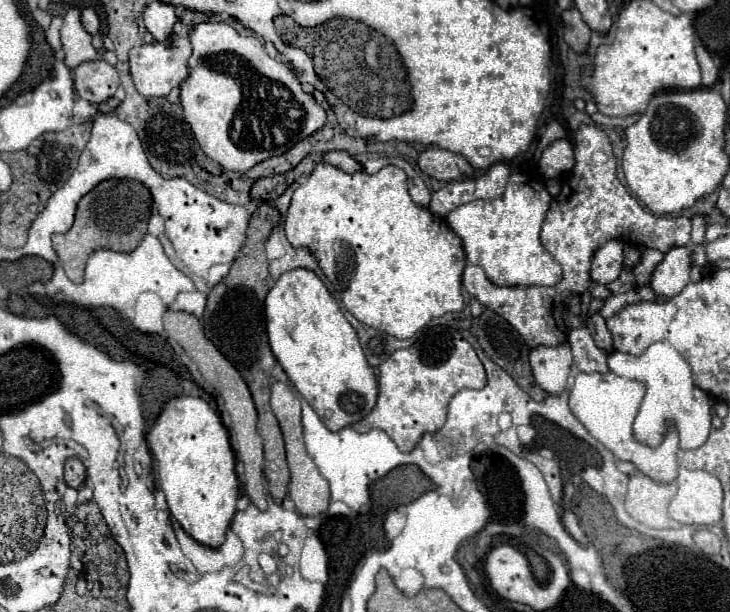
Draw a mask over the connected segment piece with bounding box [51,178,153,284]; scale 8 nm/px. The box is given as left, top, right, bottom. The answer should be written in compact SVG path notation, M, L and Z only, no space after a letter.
M105 180L97 184L89 194L85 194L77 206L75 222L69 232L55 234L53 248L65 268L65 274L71 282L83 282L83 270L89 254L99 248L115 252L133 252L143 236L147 234L147 222L151 216L151 194L137 180Z

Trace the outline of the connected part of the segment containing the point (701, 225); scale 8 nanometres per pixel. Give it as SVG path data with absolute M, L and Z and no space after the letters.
M695 216L693 220L693 232L691 232L691 242L693 244L703 244L705 242L705 220L703 220L703 216Z

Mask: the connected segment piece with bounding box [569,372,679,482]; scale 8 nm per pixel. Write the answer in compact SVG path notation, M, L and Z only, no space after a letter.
M579 372L575 376L575 384L569 392L569 408L577 416L577 420L591 432L591 436L595 436L595 440L599 440L617 458L633 462L643 474L647 474L649 478L653 478L657 482L673 482L677 478L677 470L679 470L679 466L677 466L677 452L679 452L677 432L669 430L659 448L643 446L633 438L631 426L637 416L639 404L643 400L643 392L645 392L643 384L621 378L613 372L607 372L607 374Z

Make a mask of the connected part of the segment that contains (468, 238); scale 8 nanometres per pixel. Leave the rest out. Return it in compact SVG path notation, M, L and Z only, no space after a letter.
M515 164L511 166L511 178L507 182L505 194L501 198L495 200L475 200L469 204L463 204L459 208L455 208L453 212L447 214L447 224L451 226L451 230L463 240L463 248L467 254L467 262L481 266L487 274L487 278L497 284L497 286L555 286L561 282L561 266L553 260L553 256L545 250L547 248L547 238L543 238L543 226L541 224L545 220L545 212L549 210L549 204L553 202L552 198L557 196L549 196L549 192L545 190L545 184L537 178L531 178L523 172L519 172L515 168Z

